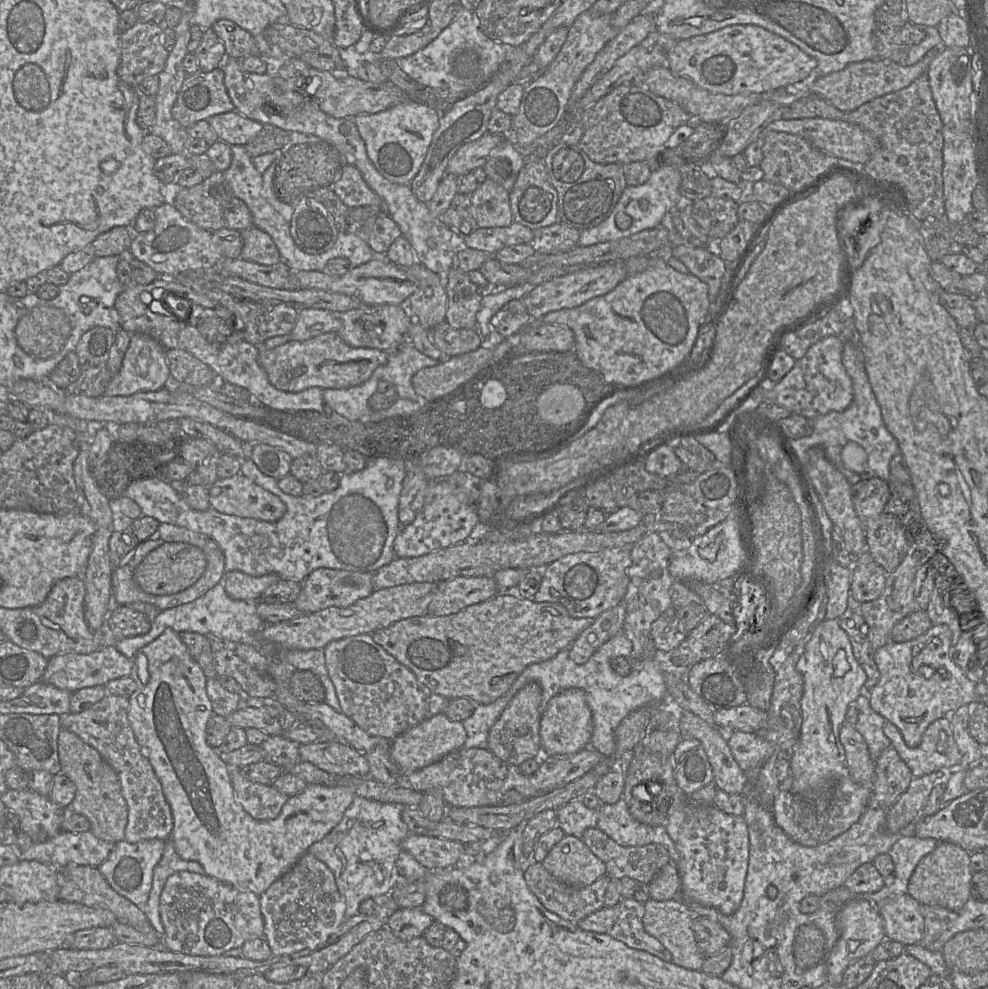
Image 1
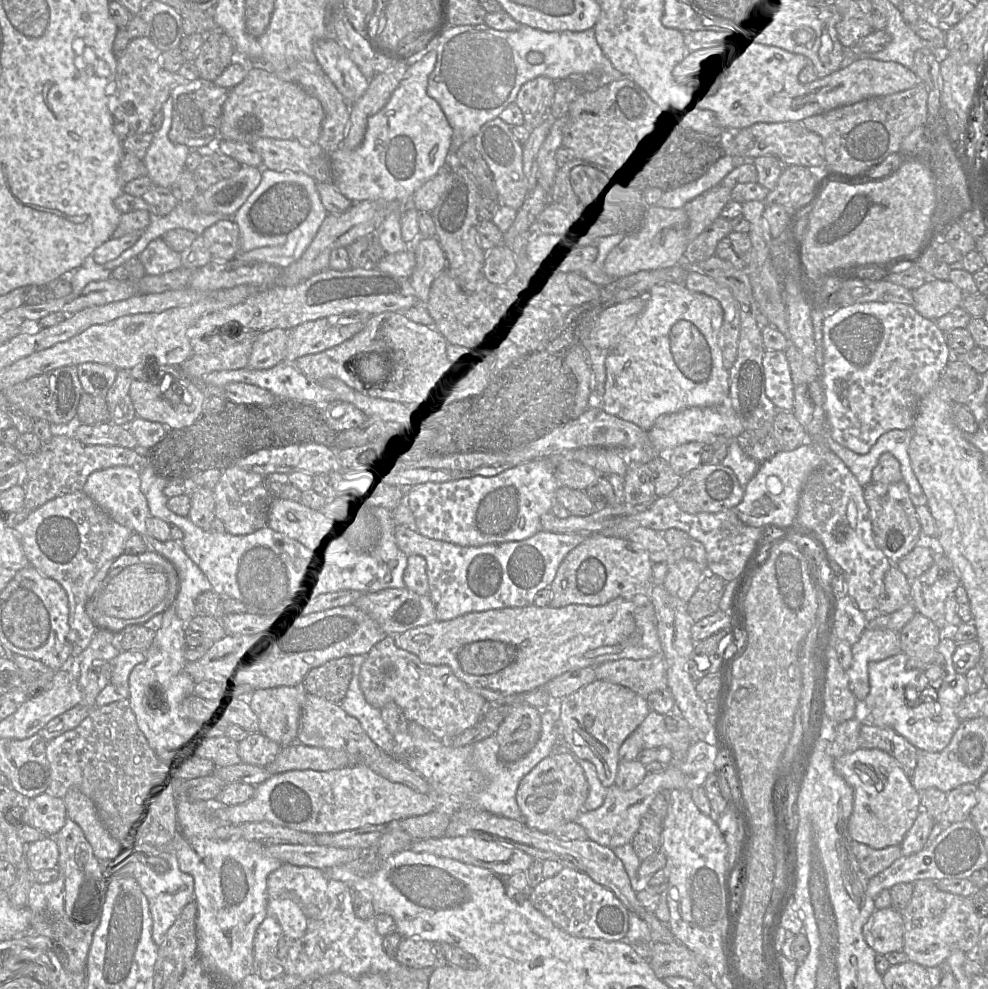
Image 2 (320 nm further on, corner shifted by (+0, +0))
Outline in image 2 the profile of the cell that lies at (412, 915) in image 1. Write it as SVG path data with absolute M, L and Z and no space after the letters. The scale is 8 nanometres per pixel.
M403 938L395 959L411 968L435 967L434 943L418 938Z

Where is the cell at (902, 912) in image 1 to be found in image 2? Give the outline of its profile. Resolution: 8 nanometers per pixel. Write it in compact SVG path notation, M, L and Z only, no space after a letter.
M893 907L875 910L863 926L862 933L868 946L878 954L903 950L902 914Z

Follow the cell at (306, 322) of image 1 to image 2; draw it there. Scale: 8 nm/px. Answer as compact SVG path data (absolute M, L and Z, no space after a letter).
M276 328L258 335L254 340L246 368L265 370L284 361L288 333L289 331Z

